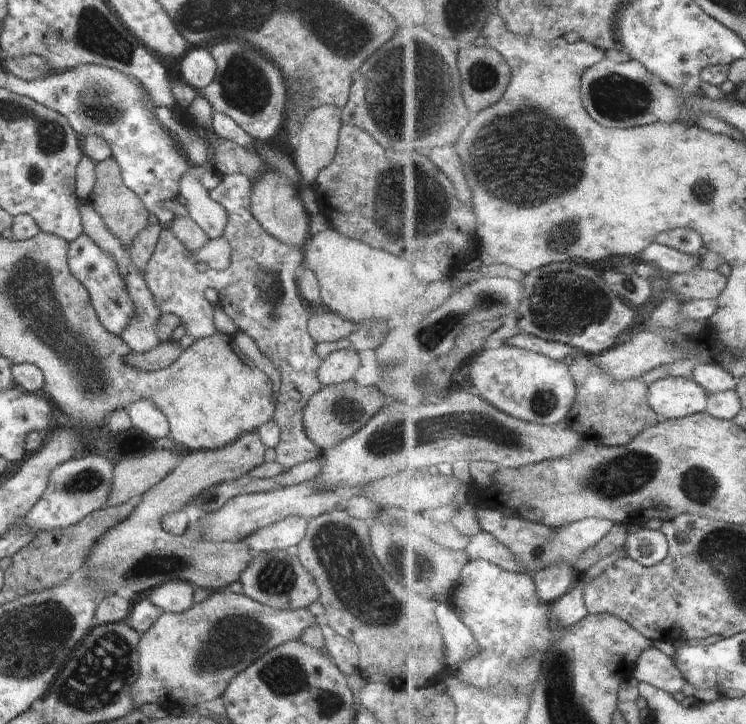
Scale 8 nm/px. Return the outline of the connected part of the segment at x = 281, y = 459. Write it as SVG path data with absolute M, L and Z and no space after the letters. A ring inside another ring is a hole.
M293 393L292 397L278 397L275 402L273 421L281 430L280 442L275 446L275 460L289 469L304 461L314 460L322 456L324 452L306 436L303 427L303 410L307 401L299 398L296 393Z

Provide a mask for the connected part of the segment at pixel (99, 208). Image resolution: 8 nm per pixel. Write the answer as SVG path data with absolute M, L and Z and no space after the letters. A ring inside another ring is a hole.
M111 155L106 160L95 162L96 182L89 195L89 205L102 217L110 232L119 238L128 249L131 240L148 225L148 214L142 201L124 183L117 160Z

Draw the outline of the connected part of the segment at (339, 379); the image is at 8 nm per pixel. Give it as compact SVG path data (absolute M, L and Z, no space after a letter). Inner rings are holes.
M338 350L321 360L316 374L318 380L324 385L335 385L355 378L360 368L361 360L356 350Z

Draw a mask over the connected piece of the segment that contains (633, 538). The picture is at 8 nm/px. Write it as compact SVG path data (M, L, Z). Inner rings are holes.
M630 526L631 535L627 541L627 554L644 566L654 567L669 557L671 544L662 530L646 526Z

